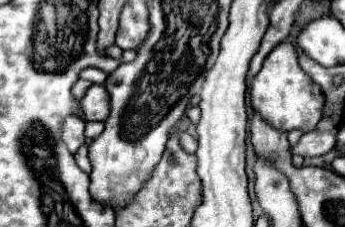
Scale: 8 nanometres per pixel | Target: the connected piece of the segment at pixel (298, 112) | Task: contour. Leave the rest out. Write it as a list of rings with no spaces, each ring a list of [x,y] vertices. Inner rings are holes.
[[[281,43],[279,47],[275,47],[275,51],[271,51],[271,55],[267,55],[261,71],[251,81],[249,103],[255,113],[259,113],[271,127],[283,133],[289,133],[293,129],[309,133],[323,117],[321,87],[301,71],[297,53],[289,43]]]

